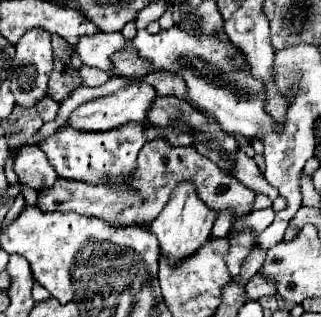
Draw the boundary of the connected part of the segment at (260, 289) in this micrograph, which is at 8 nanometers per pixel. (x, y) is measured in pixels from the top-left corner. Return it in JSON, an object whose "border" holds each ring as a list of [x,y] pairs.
{"border":[[[256,274],[248,284],[246,284],[246,294],[250,300],[262,298],[262,296],[276,296],[276,282],[264,278],[262,274]]]}

